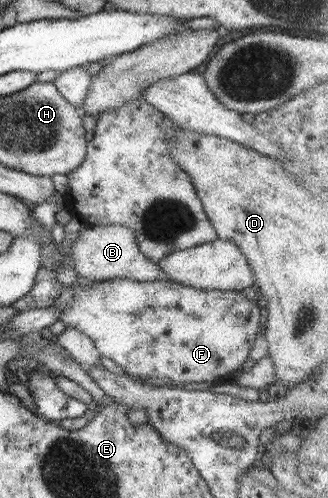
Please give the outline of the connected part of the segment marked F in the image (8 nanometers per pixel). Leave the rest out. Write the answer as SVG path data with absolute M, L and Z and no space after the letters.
M116 278L94 282L87 290L64 287L50 306L61 307L58 319L85 333L95 343L100 355L116 362L125 375L166 378L173 385L216 383L232 378L249 360L248 353L254 347L258 327L264 322L262 304L248 299L242 292L196 289L168 279L139 282Z

